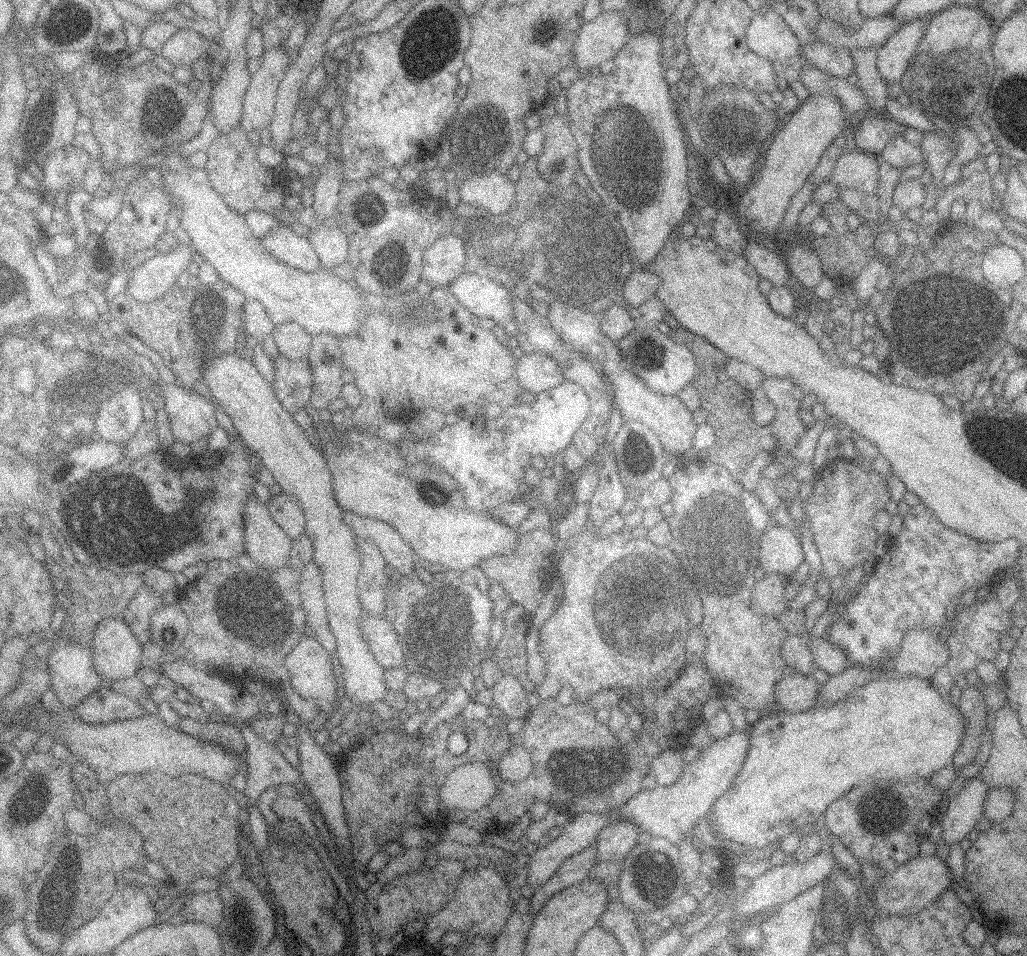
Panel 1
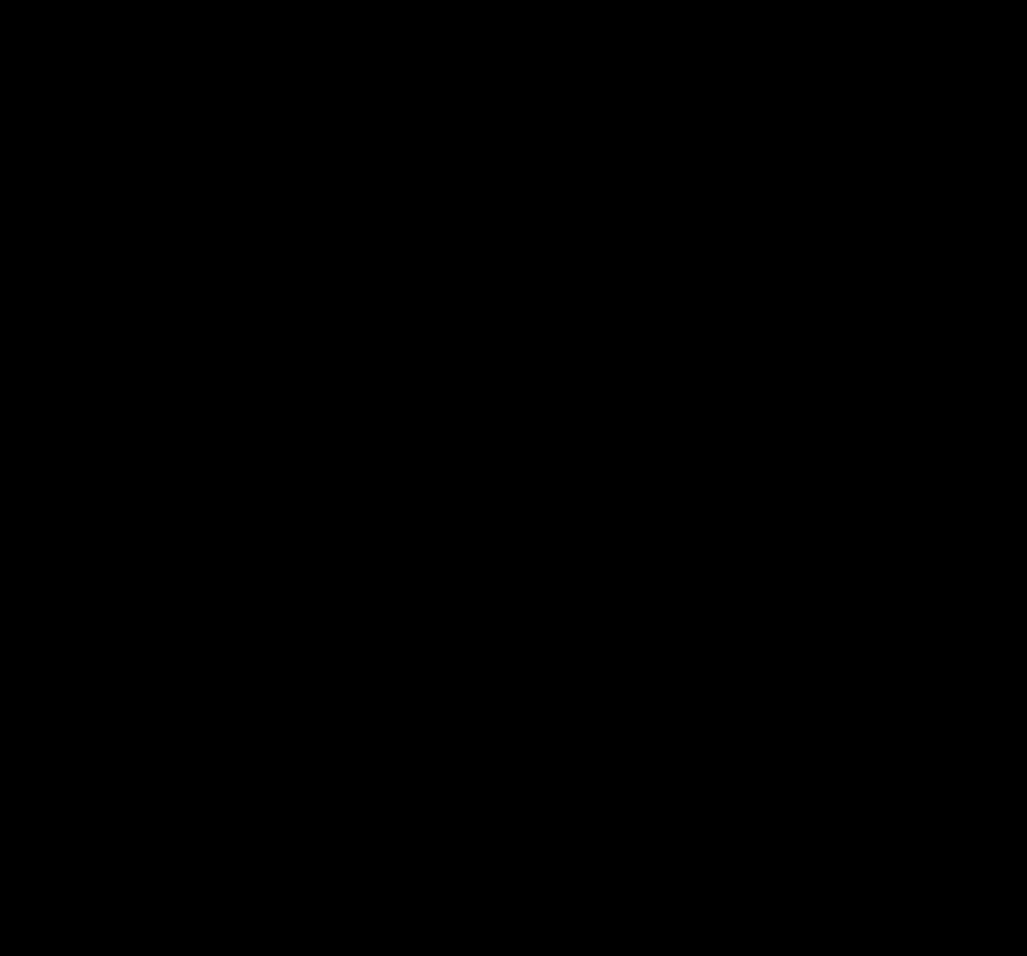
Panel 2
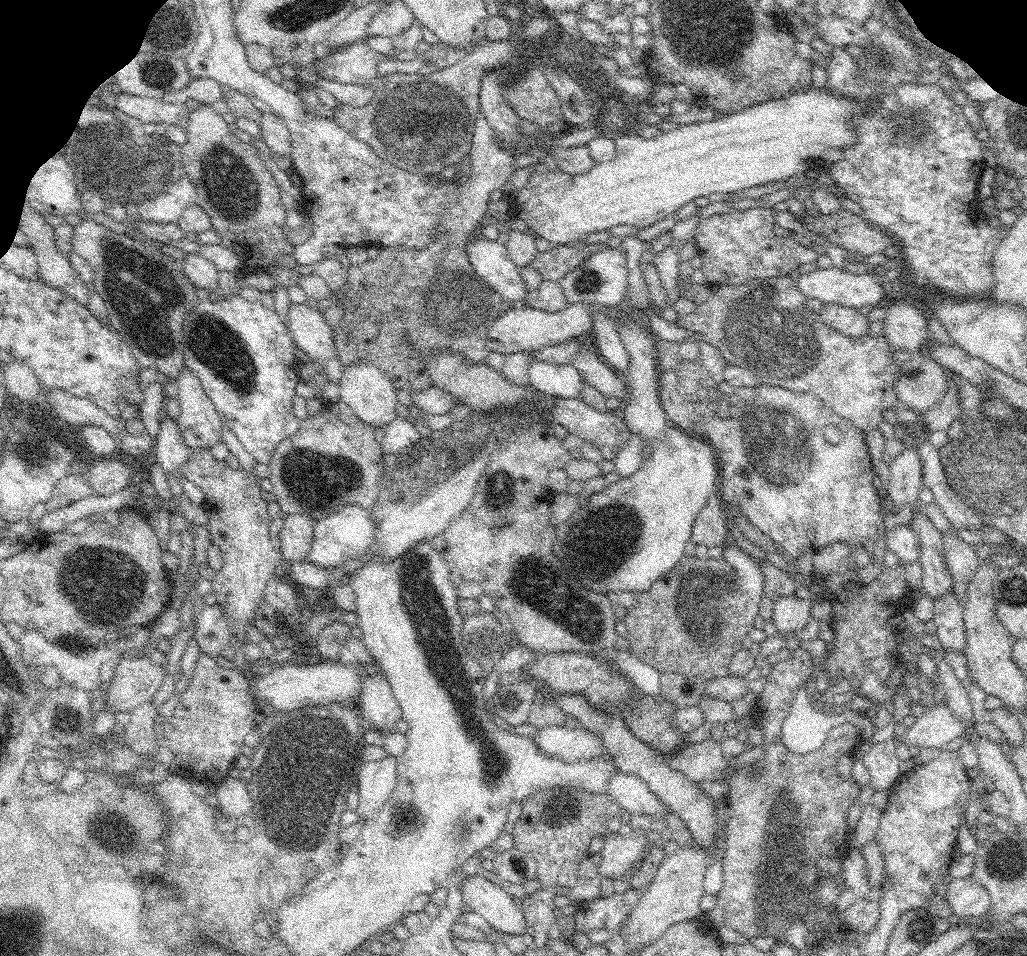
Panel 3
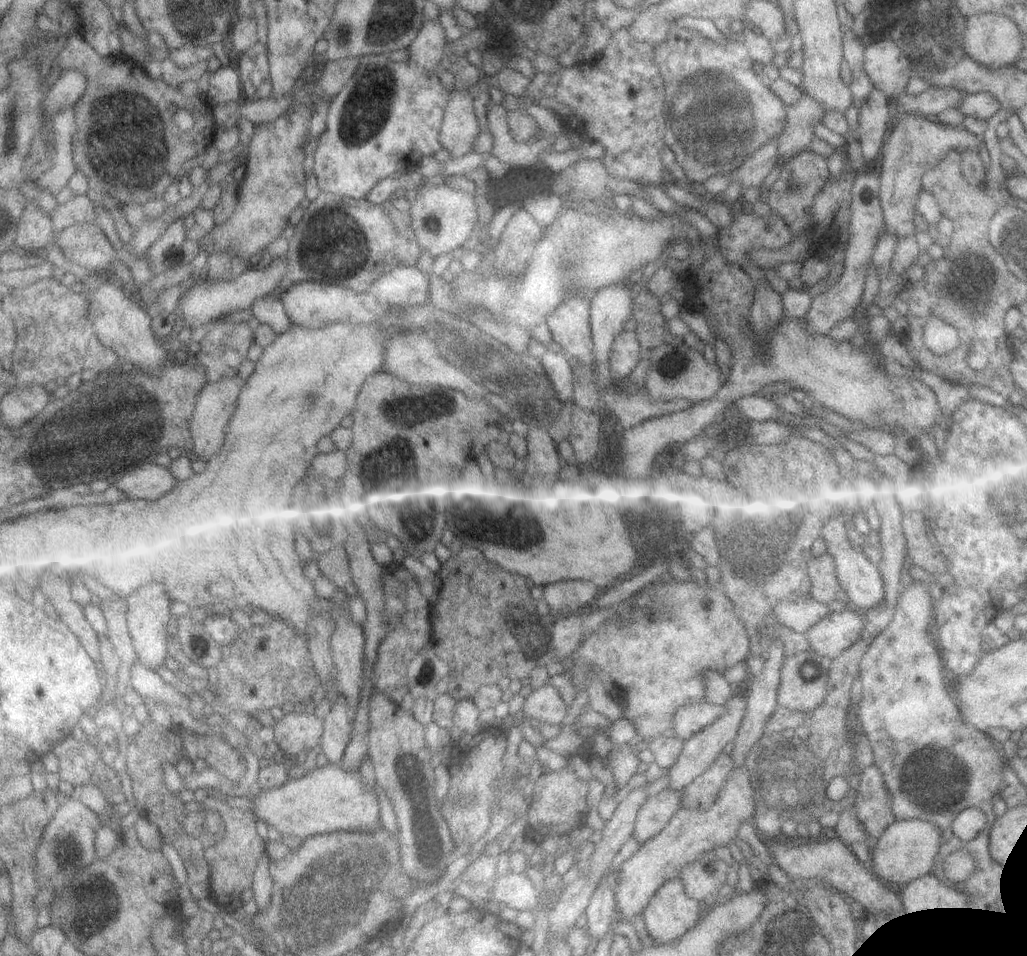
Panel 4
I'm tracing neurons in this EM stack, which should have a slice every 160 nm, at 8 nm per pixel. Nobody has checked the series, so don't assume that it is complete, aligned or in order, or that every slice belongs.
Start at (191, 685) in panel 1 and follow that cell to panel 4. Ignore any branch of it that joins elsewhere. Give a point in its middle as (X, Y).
(296, 734)

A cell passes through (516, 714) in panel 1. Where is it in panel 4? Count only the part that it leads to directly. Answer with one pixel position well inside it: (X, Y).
(546, 703)

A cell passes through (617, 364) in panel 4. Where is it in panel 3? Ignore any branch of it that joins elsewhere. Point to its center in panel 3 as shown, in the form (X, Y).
(549, 295)

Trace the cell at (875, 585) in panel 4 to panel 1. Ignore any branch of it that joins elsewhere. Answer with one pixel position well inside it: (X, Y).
(779, 552)

